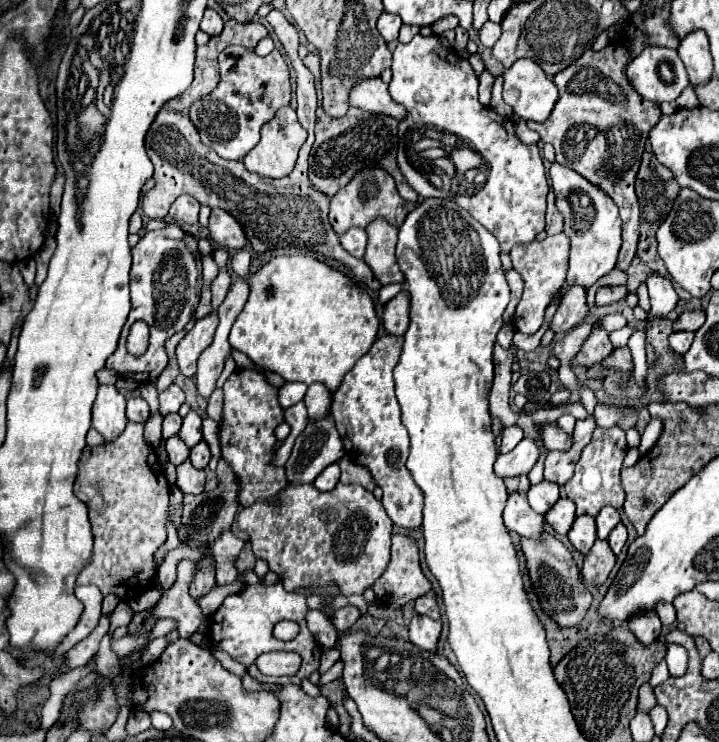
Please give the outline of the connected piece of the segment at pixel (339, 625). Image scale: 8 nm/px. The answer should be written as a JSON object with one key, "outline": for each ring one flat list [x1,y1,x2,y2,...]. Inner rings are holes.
{"outline":[[344,606,332,612,332,624,336,626,338,632,348,632,358,618,360,618,360,612,356,606]]}

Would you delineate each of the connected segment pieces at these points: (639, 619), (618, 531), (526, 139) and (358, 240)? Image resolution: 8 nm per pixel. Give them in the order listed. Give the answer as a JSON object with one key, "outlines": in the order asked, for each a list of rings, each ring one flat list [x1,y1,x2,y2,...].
{"outlines":[[[648,612,648,616,636,616,636,620,628,622,628,628,642,646,650,646,662,634,662,622,656,612]],[[620,522,620,524,616,524,616,528,610,532,608,542,610,542,612,552,614,552,614,554,620,554,622,546,624,546,624,542,626,542,626,526,624,526,622,522]],[[521,119,516,122,516,124,518,124,515,125,516,135,523,143,527,145,532,145,537,144,540,141,539,134,533,130,530,130,526,125,527,123,525,120]],[[350,228,346,234,340,236,340,244,354,258,362,258,364,248,366,248,366,232,362,228]]]}

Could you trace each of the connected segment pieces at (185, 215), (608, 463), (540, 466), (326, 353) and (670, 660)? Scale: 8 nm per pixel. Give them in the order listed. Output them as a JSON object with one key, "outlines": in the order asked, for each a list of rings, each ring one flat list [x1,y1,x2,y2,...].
{"outlines":[[[184,194,170,206,168,218,174,222,196,224,198,222,198,210,200,210,200,204,192,196]],[[620,426,596,428,592,442,584,448,584,452,576,464,574,476,564,486,568,498,576,504,578,516,580,514,596,516,604,506,614,506,616,510,622,508,626,494,620,488,620,468,622,468,622,460,626,456,626,450,628,450,628,444,626,444,624,430]],[[536,426,537,432,536,442,540,450,540,456,536,463,536,466,534,466,534,468,530,470,530,474,528,474,528,478,530,478,530,482,532,482,532,484,536,484,536,482,541,482,544,479,543,477,544,461,549,452,543,445,543,441,541,439,541,431,542,431,541,426]],[[278,256,248,276,250,298,230,330,232,348,244,352,254,364,280,374,286,382,324,382,334,390,350,364,368,352,378,332,378,316,370,294,352,278,318,262,312,256]],[[678,644,666,646,666,664,670,670,670,676,680,676,686,672,686,650]]]}

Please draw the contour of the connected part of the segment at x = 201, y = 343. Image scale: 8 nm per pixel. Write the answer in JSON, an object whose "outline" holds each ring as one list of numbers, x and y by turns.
{"outline":[[210,312,204,318,200,318,196,322,196,326,176,346,178,366,180,366,180,372,184,376,196,374,196,360,198,360,200,352,212,344,216,326,218,326,218,314]]}

